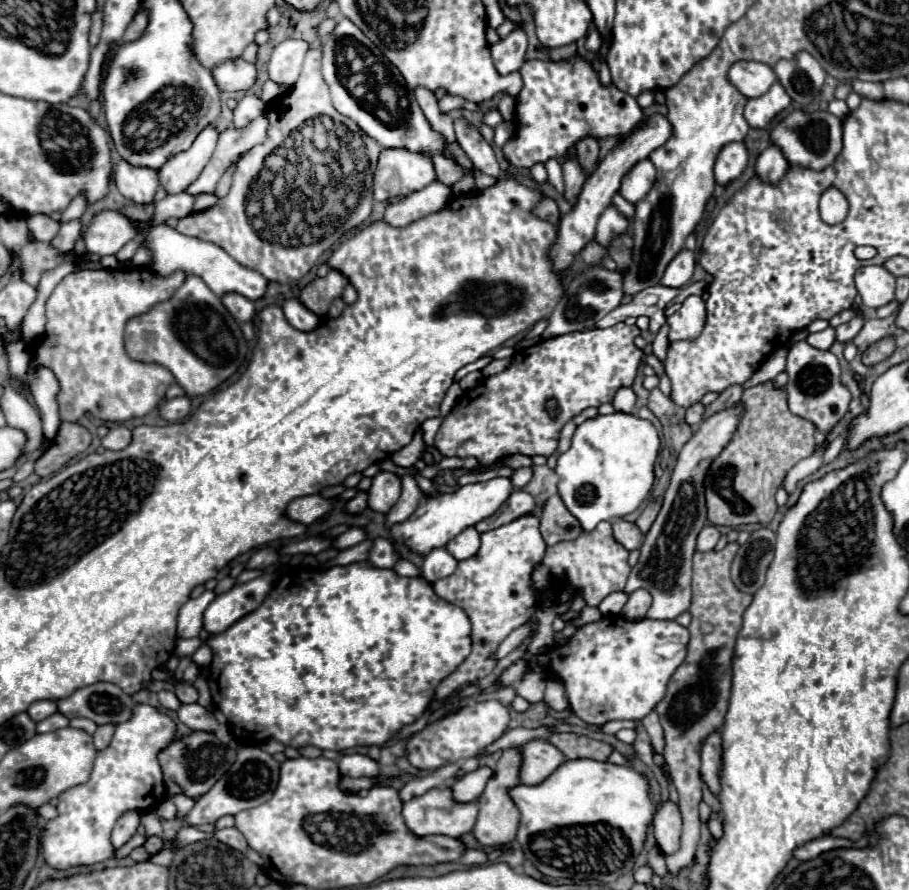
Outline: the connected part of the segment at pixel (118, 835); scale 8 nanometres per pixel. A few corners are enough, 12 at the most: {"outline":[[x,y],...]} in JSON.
{"outline":[[125,811],[113,829],[115,849],[125,845],[139,827],[141,811]]}

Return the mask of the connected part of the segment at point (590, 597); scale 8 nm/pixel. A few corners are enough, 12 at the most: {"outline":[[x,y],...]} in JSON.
{"outline":[[611,523],[547,547],[531,575],[535,597],[581,593],[597,607],[623,591],[629,551]]}

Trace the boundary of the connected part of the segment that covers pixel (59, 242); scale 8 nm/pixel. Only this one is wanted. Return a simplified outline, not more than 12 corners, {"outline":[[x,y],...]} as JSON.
{"outline":[[81,221],[61,223],[51,241],[61,253],[73,251],[81,231]]}

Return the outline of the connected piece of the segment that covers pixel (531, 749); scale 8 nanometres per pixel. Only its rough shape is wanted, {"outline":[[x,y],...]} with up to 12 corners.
{"outline":[[529,741],[523,785],[539,785],[565,761],[555,745]]}

